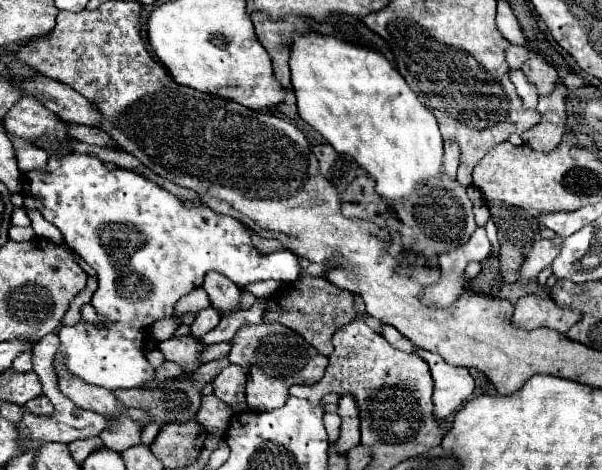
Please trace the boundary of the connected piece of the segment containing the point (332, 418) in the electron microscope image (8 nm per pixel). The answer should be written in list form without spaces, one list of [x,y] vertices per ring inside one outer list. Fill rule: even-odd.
[[[325,414],[325,428],[327,428],[327,434],[329,434],[329,440],[331,444],[339,438],[339,424],[341,424],[341,418],[339,414]]]

